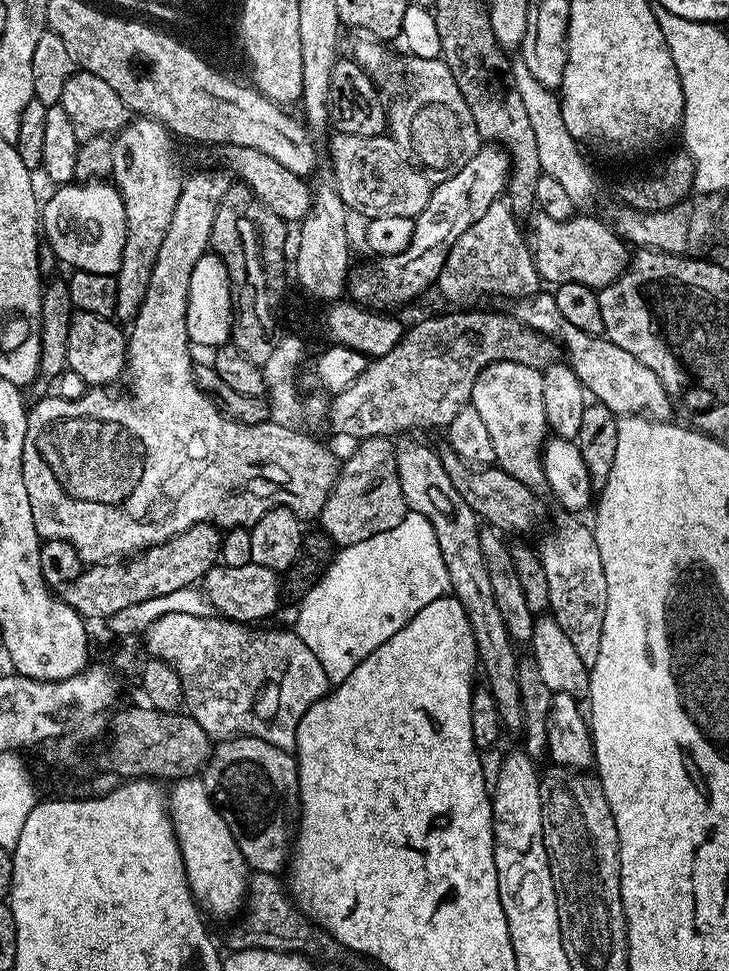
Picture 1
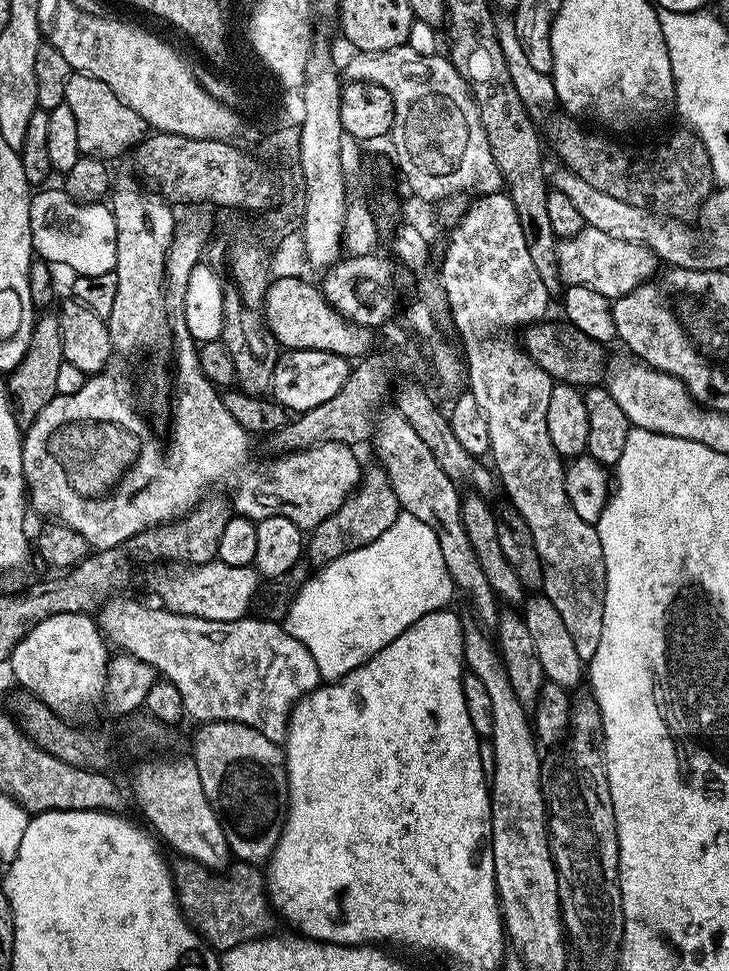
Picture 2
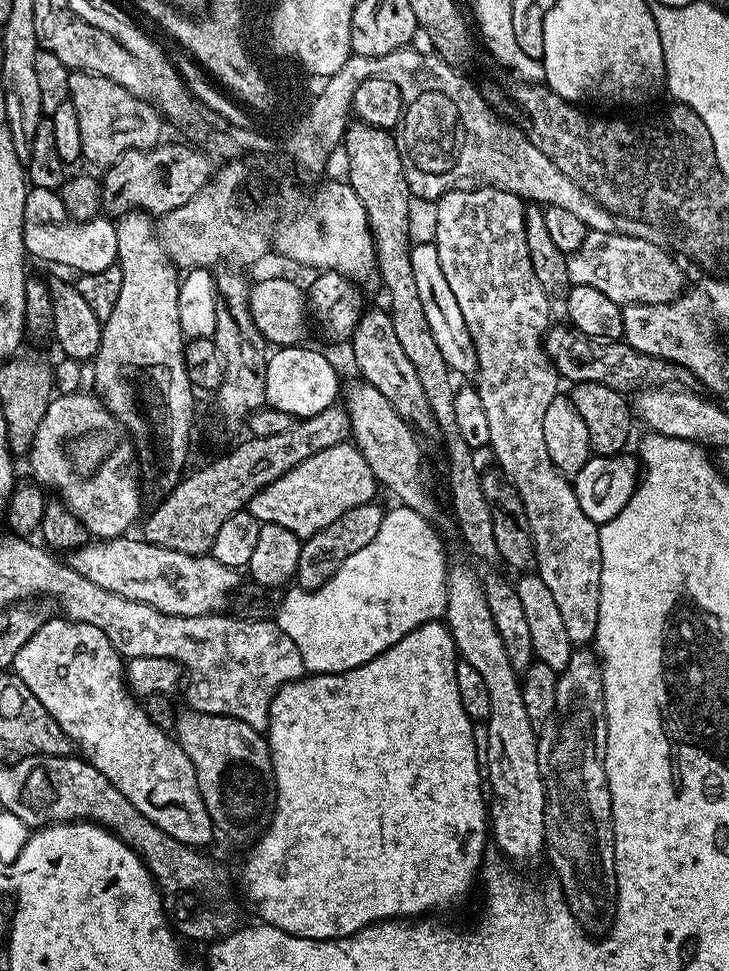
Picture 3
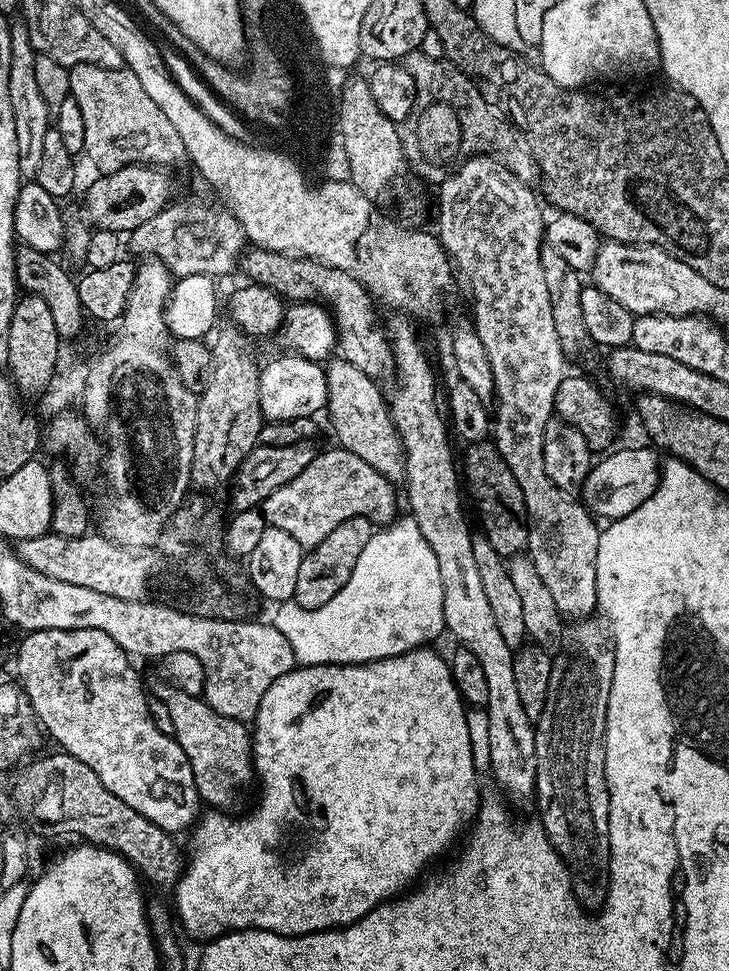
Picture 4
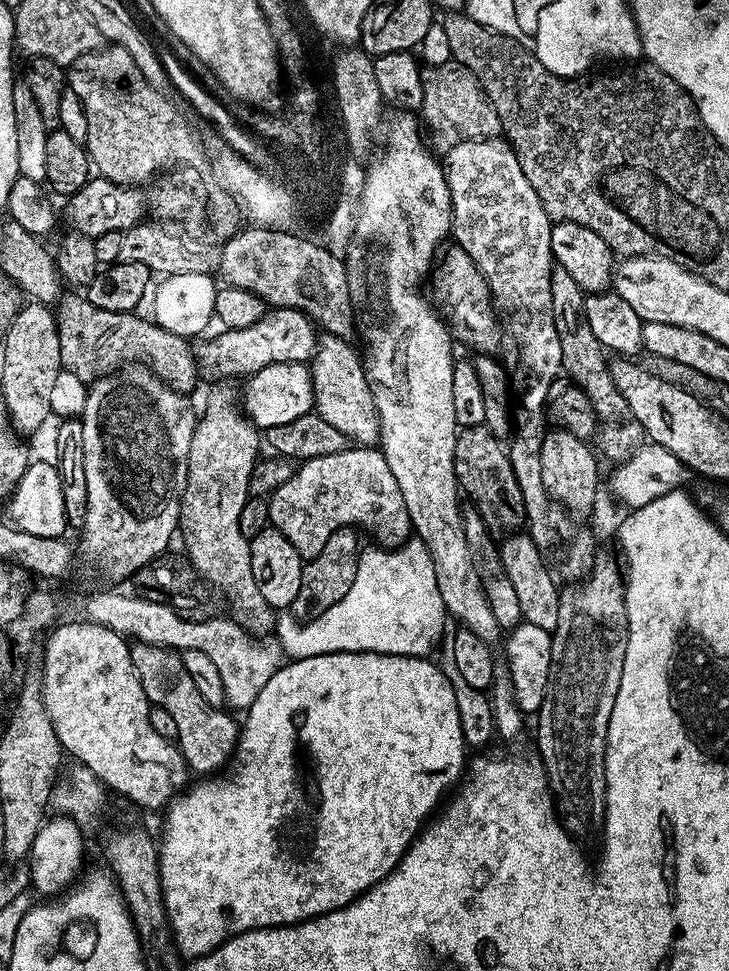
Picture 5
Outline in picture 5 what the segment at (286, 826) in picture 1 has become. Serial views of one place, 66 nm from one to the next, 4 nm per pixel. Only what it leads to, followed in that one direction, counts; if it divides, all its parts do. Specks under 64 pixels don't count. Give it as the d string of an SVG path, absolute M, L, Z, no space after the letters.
M139 642L133 643L131 649L134 670L138 674L138 682L142 682L142 690L146 694L149 705L166 710L178 725L174 744L184 755L185 764L193 773L219 773L231 761L236 751L237 721L235 724L224 713L223 707L210 706L210 702L206 702L202 694L198 694L198 686L194 686L194 678L186 674L183 657L177 649Z

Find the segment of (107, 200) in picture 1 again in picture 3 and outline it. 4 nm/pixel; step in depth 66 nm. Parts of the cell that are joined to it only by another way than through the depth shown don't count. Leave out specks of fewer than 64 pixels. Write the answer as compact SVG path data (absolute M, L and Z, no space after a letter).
M29 187L26 206L24 207L24 251L29 257L37 256L48 264L61 264L64 268L73 268L73 273L97 272L113 267L118 254L118 234L114 224L110 225L104 218L74 222L62 206L59 191L51 188Z

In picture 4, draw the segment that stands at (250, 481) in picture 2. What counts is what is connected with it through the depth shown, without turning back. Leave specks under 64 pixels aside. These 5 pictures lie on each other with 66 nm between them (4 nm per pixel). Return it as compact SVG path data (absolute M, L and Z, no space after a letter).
M332 446L329 452L321 451L317 454L314 462L310 462L310 466L306 466L306 470L298 474L298 478L286 482L286 486L278 486L274 494L264 499L262 505L264 522L269 528L286 530L286 534L290 534L290 538L294 538L294 542L298 542L301 548L311 550L314 546L318 546L318 542L322 542L322 538L326 538L326 534L330 534L330 530L334 530L334 526L342 526L346 518L365 516L376 526L393 523L398 513L396 513L396 492L392 488L395 488L393 481L378 474L374 466L362 462L358 454L350 454L344 448Z

